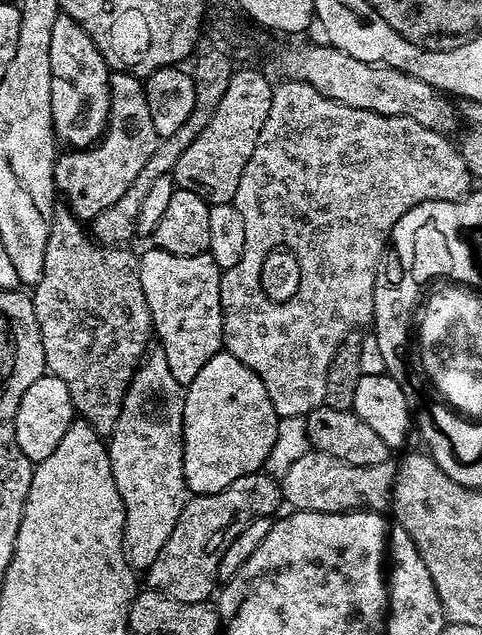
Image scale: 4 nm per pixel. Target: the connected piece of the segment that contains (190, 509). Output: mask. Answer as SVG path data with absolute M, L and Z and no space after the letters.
M264 470L235 478L231 486L215 494L190 495L183 514L179 514L179 522L175 522L175 530L171 530L171 538L167 538L163 550L159 550L159 558L155 558L147 570L148 587L179 598L179 602L206 603L218 587L217 571L223 554L227 554L227 546L231 546L255 518L272 517L273 511L282 504L280 483Z

